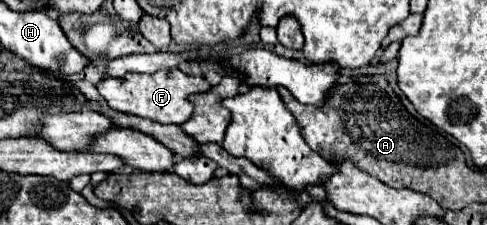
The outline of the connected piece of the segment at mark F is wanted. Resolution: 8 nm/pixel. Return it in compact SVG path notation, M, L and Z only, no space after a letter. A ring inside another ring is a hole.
M179 68L159 70L155 74L127 72L123 78L103 78L97 84L97 90L107 100L109 108L125 114L143 116L159 124L179 124L179 126L191 118L193 104L189 102L189 96L197 92L207 92L209 88L211 84L203 76L189 76Z

